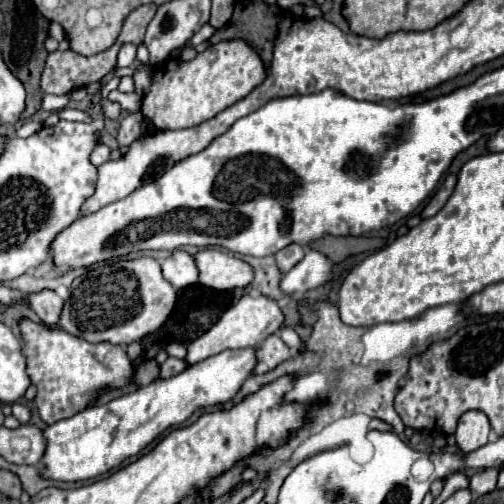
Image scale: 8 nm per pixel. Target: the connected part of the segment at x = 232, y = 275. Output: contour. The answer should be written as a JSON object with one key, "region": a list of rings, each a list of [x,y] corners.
{"region":[[[201,250],[195,256],[199,270],[199,284],[213,290],[245,288],[253,280],[253,270],[247,262],[229,256],[221,250]]]}

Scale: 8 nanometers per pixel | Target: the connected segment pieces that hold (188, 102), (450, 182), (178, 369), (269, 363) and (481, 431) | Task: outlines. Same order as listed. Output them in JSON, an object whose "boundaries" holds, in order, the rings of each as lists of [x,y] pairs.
{"boundaries":[[[[235,38],[209,46],[189,62],[169,58],[163,64],[155,66],[151,76],[153,84],[149,94],[143,98],[141,112],[159,130],[177,130],[211,120],[227,106],[243,100],[265,80],[267,70],[255,48],[249,42]]],[[[447,174],[447,176],[445,176],[445,180],[443,180],[441,186],[437,188],[437,192],[431,196],[431,200],[427,202],[427,206],[423,208],[421,218],[431,218],[431,216],[435,216],[435,214],[443,208],[443,204],[445,204],[445,202],[449,200],[449,196],[453,194],[455,182],[457,182],[457,176],[455,176],[455,174]]],[[[167,358],[163,362],[163,378],[173,378],[185,370],[185,360],[179,358]]],[[[271,334],[255,350],[255,356],[257,356],[257,364],[255,364],[253,374],[265,374],[265,372],[273,370],[275,366],[279,366],[281,362],[289,360],[291,358],[291,352],[289,352],[289,346],[277,334]]],[[[469,410],[459,420],[459,426],[455,432],[457,446],[461,448],[463,454],[475,452],[477,448],[489,442],[489,432],[491,432],[489,418],[481,410]]]]}

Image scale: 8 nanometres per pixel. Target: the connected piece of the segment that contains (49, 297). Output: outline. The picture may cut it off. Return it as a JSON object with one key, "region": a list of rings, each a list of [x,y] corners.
{"region":[[[39,290],[33,294],[25,296],[25,304],[41,318],[43,324],[57,326],[59,324],[59,314],[63,308],[63,300],[57,296],[55,290]]]}

